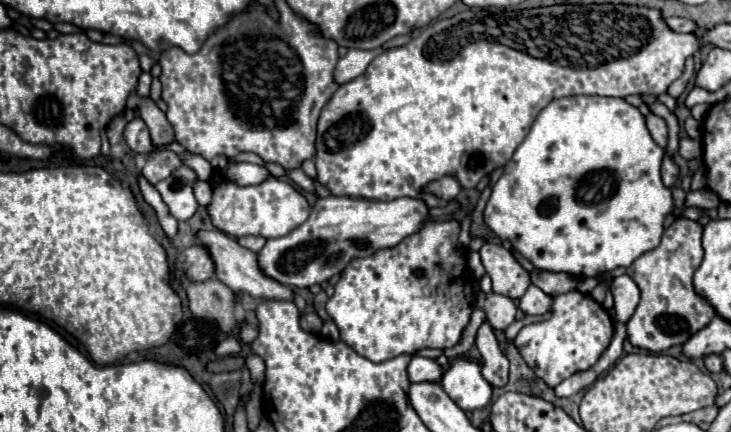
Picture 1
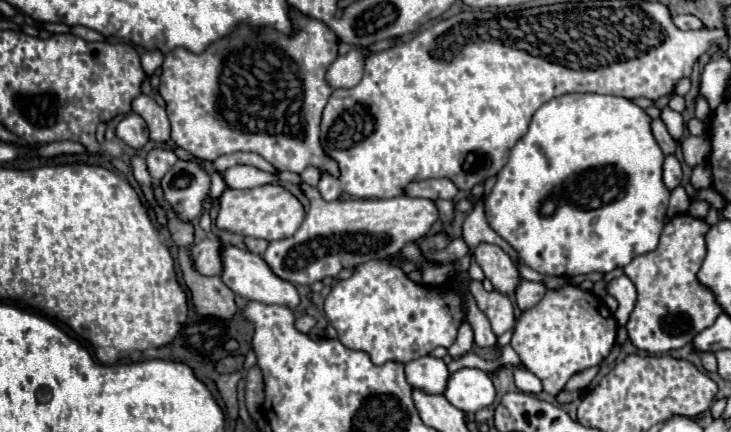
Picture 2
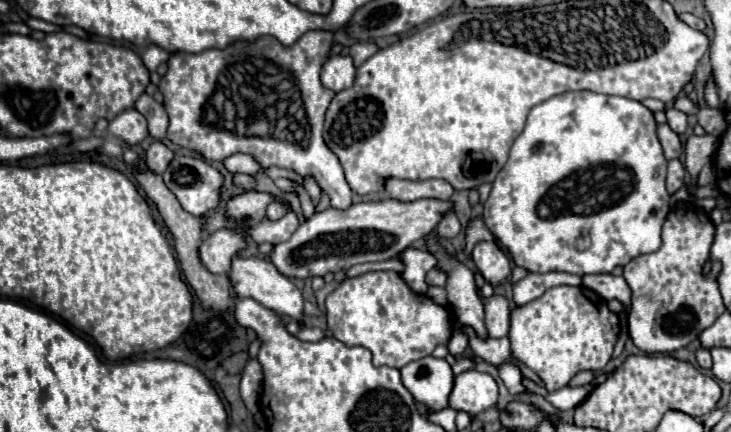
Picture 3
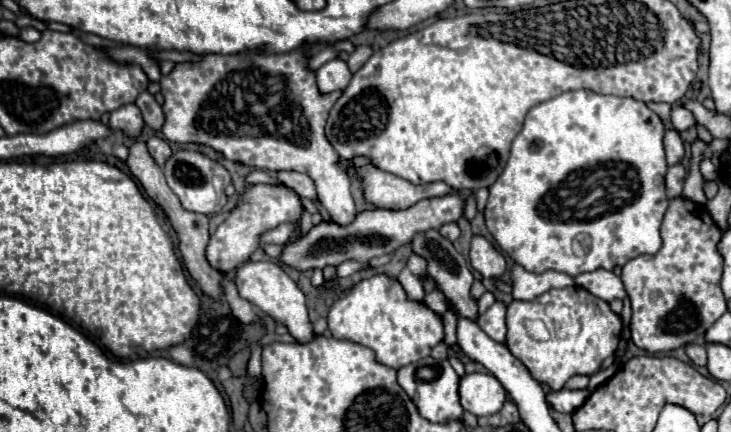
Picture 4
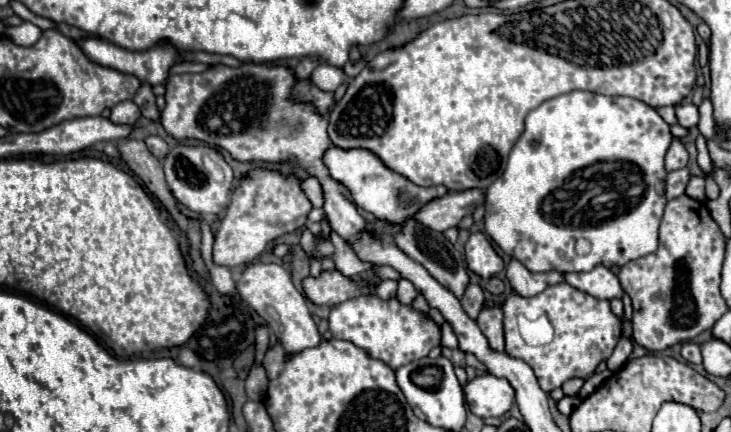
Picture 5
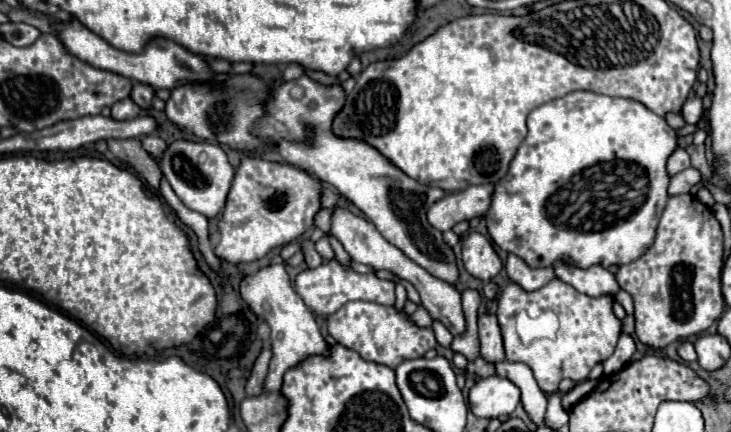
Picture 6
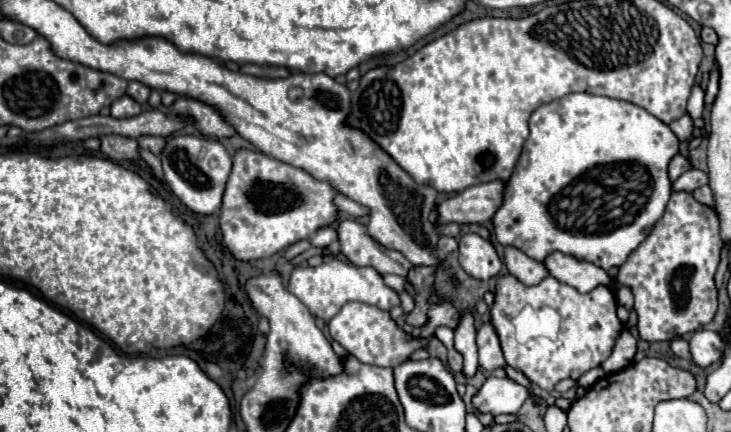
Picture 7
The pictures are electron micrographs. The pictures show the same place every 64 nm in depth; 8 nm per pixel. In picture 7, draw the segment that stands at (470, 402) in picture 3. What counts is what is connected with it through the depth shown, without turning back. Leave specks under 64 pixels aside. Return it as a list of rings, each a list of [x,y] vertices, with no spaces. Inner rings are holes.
[[[486,378],[482,388],[472,396],[472,406],[478,414],[516,414],[528,400],[526,388],[510,378]]]

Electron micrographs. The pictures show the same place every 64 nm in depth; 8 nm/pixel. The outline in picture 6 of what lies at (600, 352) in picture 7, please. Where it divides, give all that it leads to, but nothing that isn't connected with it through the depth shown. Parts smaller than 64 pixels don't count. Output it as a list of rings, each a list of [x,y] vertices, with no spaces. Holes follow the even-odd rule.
[[[552,280],[552,284],[546,284],[544,288],[536,290],[536,292],[524,292],[518,284],[508,284],[502,292],[500,292],[500,300],[498,300],[498,322],[502,328],[502,338],[504,338],[504,350],[506,350],[506,358],[512,362],[524,362],[532,368],[534,378],[538,382],[538,386],[542,388],[542,392],[552,394],[558,390],[558,384],[564,378],[582,382],[588,378],[590,370],[594,368],[594,364],[604,362],[616,348],[616,342],[622,334],[622,324],[620,320],[614,316],[612,312],[612,298],[610,296],[600,296],[600,298],[592,298],[586,294],[576,292],[570,284],[562,282],[562,280]],[[524,310],[530,316],[538,316],[546,310],[554,312],[560,320],[560,328],[558,328],[558,338],[556,340],[548,340],[548,342],[534,342],[530,346],[524,346],[516,334],[516,314]]]

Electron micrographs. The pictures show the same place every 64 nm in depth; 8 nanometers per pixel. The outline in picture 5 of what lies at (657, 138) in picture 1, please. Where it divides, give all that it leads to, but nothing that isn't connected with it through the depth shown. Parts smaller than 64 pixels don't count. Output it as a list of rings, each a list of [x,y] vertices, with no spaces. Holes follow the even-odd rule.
[[[672,138],[672,144],[666,152],[666,170],[676,170],[676,168],[684,168],[688,162],[688,152],[684,148],[684,144],[678,138]]]

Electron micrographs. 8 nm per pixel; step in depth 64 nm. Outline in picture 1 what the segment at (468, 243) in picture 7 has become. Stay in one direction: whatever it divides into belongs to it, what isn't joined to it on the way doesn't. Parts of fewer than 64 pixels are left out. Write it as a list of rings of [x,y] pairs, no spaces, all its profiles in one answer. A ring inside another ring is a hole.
[[[490,242],[480,248],[480,256],[488,276],[492,278],[492,290],[512,300],[520,300],[532,284],[532,280],[530,272],[522,268],[514,254],[502,248],[500,244]]]

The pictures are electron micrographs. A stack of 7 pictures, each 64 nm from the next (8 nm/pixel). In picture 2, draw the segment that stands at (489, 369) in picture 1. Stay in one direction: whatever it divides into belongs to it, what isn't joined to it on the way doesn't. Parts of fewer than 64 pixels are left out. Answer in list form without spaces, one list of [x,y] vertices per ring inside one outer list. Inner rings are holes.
[[[468,294],[468,316],[466,316],[466,322],[470,322],[472,328],[474,328],[476,346],[480,346],[480,348],[494,348],[496,346],[496,334],[492,332],[488,318],[476,308],[476,304],[474,304],[470,294]]]

